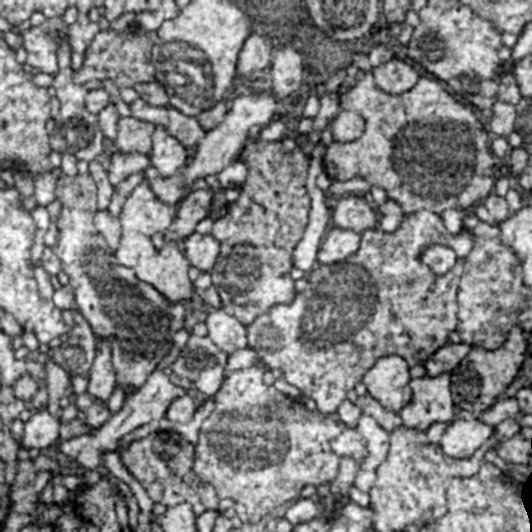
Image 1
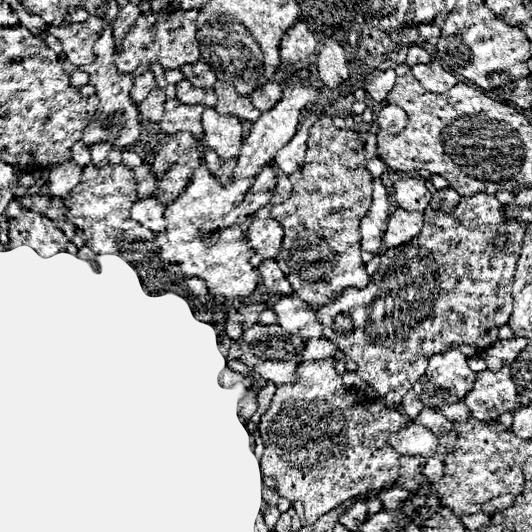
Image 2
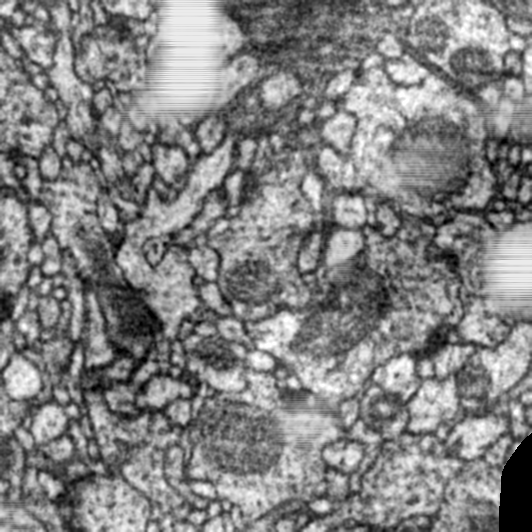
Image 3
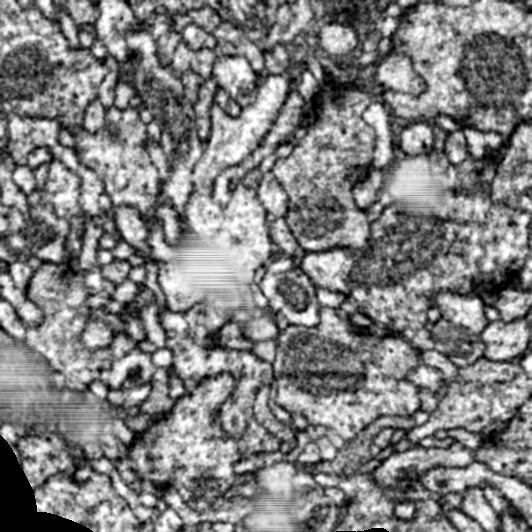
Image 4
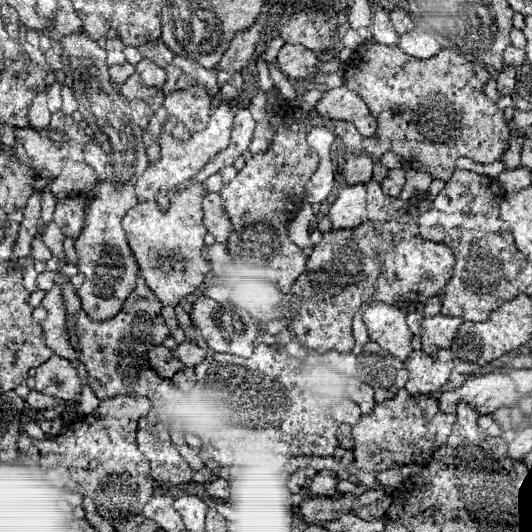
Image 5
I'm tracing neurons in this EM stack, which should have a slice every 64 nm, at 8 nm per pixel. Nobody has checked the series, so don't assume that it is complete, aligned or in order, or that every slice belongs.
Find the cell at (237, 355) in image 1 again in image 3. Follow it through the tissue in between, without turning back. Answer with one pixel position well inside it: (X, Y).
(258, 360)

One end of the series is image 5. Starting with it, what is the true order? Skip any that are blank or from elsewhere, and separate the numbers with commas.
5, 4, 3, 2, 1

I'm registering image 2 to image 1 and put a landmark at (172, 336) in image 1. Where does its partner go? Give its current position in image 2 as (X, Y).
(227, 324)

